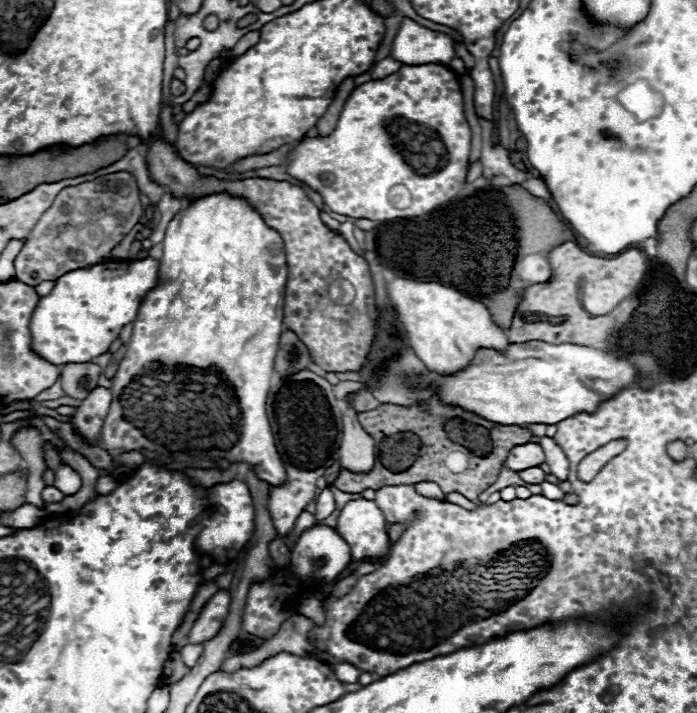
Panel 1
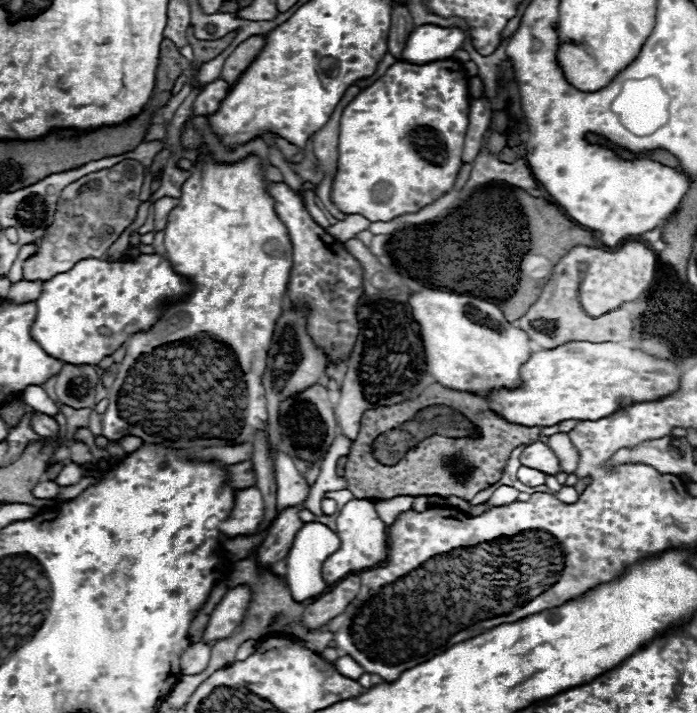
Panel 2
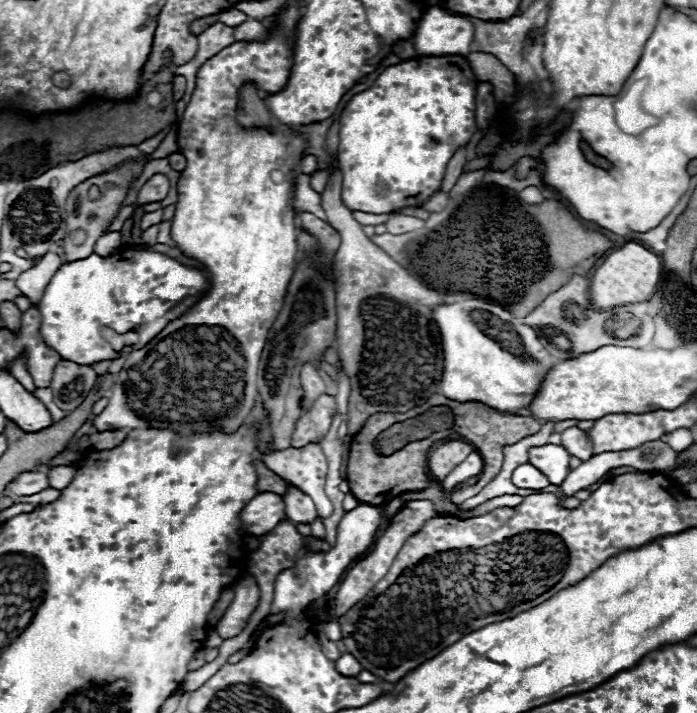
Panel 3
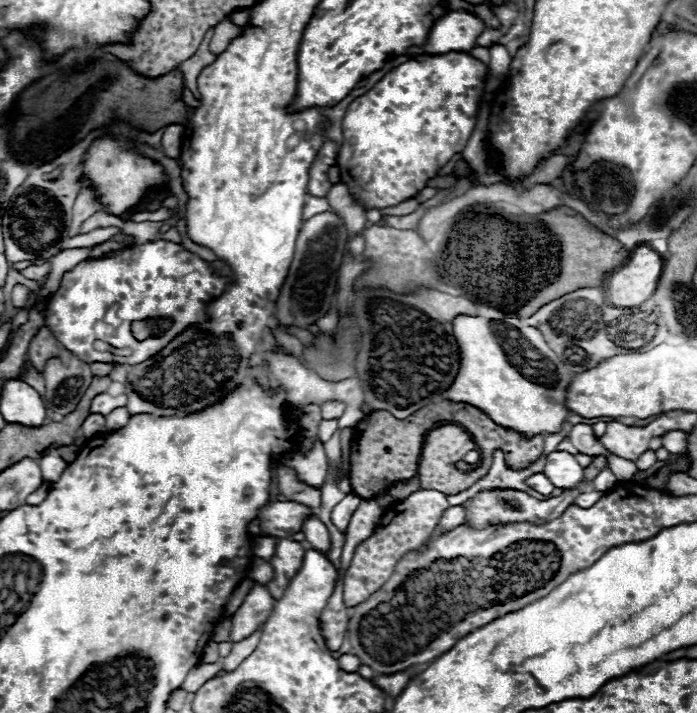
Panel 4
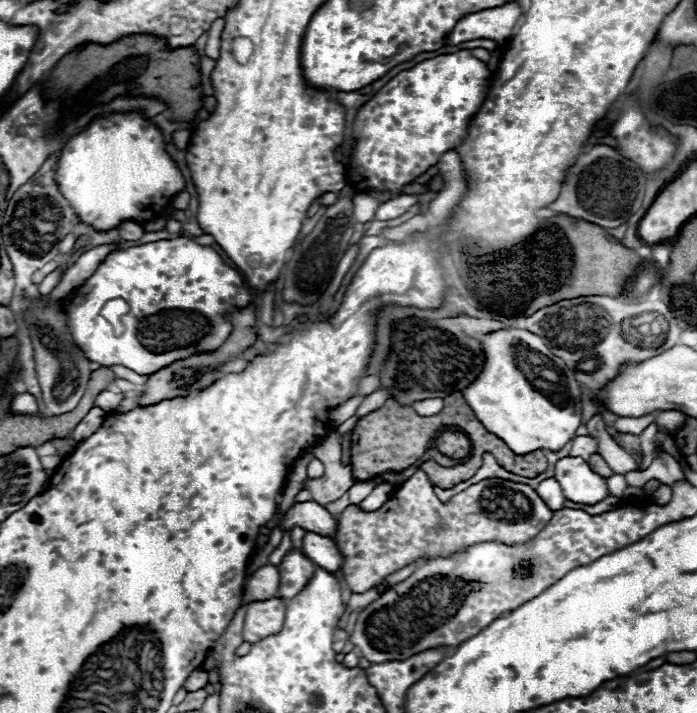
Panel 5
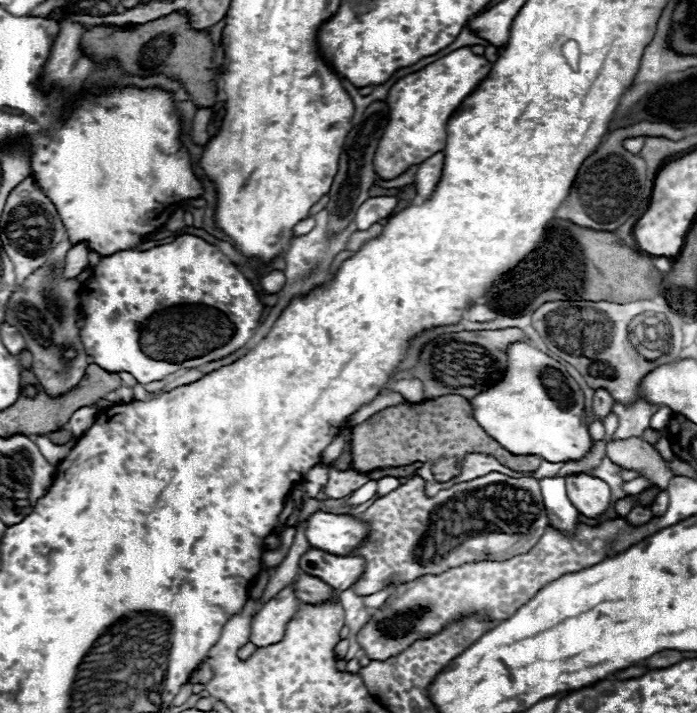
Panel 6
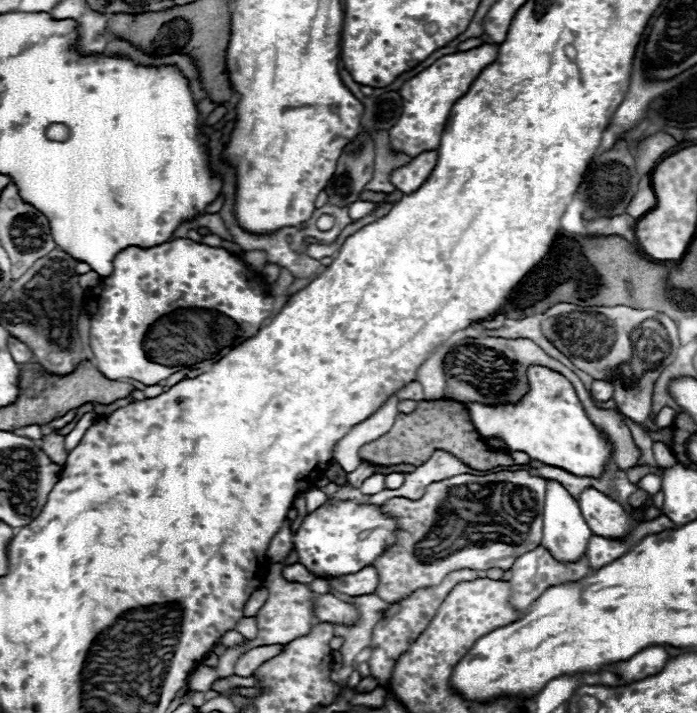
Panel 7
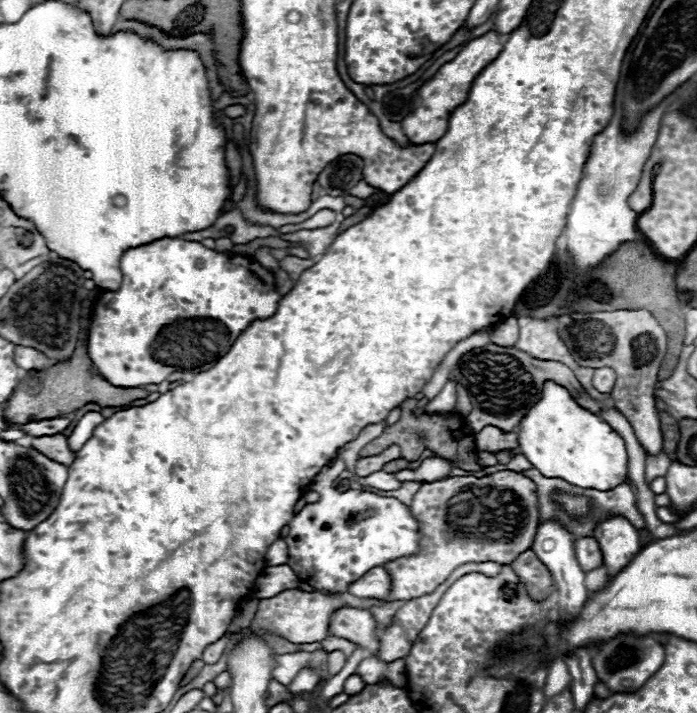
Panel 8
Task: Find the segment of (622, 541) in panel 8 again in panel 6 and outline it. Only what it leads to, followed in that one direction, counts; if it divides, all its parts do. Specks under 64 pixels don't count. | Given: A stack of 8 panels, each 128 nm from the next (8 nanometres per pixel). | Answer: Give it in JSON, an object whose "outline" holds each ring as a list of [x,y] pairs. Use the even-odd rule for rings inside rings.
{"outline":[[[588,474],[566,476],[566,490],[578,512],[588,518],[600,518],[612,508],[610,488],[600,478]]]}

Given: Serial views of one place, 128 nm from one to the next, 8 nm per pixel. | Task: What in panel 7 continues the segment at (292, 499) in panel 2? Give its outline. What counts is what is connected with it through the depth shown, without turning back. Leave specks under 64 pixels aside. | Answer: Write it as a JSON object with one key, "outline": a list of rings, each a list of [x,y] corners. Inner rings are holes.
{"outline":[[[290,564],[282,570],[284,580],[288,582],[298,582],[298,584],[310,584],[316,576],[310,574],[306,568],[302,568],[302,564]],[[374,566],[362,568],[362,572],[356,572],[354,576],[342,576],[338,580],[328,580],[334,590],[348,594],[348,596],[364,596],[364,594],[374,594],[378,588],[378,572]]]}

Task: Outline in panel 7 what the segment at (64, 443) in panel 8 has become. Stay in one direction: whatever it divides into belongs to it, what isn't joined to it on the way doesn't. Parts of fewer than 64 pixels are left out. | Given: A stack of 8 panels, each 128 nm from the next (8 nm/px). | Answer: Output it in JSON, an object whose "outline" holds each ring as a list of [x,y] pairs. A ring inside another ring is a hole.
{"outline":[[[56,432],[46,434],[46,436],[42,438],[40,448],[42,448],[42,450],[50,456],[50,460],[54,460],[56,464],[62,466],[62,464],[66,462],[68,452],[66,452],[66,448],[64,448],[64,436],[60,436],[60,434],[56,434]]]}

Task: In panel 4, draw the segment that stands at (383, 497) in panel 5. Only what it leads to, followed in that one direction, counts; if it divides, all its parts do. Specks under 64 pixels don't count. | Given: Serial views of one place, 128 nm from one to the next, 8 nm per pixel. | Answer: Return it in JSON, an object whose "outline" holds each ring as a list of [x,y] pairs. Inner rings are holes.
{"outline":[[[370,498],[370,500],[360,500],[360,506],[356,508],[352,520],[350,520],[350,526],[348,526],[348,534],[346,534],[346,544],[344,544],[344,552],[342,552],[342,572],[340,572],[340,580],[338,580],[338,588],[342,588],[342,574],[344,570],[348,568],[350,560],[352,560],[352,554],[354,554],[354,548],[370,536],[370,532],[374,530],[374,526],[378,524],[382,516],[382,508],[378,504],[376,498]]]}

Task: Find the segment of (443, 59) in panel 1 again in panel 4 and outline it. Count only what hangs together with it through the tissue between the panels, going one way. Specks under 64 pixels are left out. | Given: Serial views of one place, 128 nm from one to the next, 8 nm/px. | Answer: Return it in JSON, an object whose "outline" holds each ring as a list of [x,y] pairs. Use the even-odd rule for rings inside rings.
{"outline":[[[446,12],[438,24],[430,30],[430,40],[424,50],[428,54],[442,54],[464,50],[470,52],[476,46],[476,38],[482,34],[484,24],[480,18],[466,12]]]}

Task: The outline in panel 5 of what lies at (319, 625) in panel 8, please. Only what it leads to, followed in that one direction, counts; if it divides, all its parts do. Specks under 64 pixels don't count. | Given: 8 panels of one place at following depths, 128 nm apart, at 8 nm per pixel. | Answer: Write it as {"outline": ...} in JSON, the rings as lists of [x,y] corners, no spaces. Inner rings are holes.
{"outline":[[[270,598],[264,602],[250,602],[244,620],[244,640],[254,644],[266,636],[278,634],[284,624],[286,600],[284,598]]]}

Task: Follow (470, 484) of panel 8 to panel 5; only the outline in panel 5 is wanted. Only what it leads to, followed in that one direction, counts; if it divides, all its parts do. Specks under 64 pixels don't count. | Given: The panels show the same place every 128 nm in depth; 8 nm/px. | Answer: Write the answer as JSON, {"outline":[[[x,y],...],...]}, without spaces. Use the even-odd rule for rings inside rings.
{"outline":[[[416,470],[400,488],[394,490],[394,494],[374,512],[364,512],[360,506],[348,506],[340,518],[338,518],[338,536],[336,546],[346,556],[344,564],[344,582],[350,592],[362,594],[374,586],[380,586],[386,576],[392,572],[414,564],[418,560],[432,560],[432,558],[448,558],[456,554],[458,550],[464,550],[472,544],[480,542],[502,542],[508,546],[524,544],[532,540],[552,518],[552,510],[546,506],[546,502],[536,494],[536,490],[528,484],[510,482],[504,478],[488,478],[478,484],[472,484],[470,488],[462,490],[460,494],[452,496],[448,502],[440,502],[436,494],[432,492],[430,480],[424,470]]]}

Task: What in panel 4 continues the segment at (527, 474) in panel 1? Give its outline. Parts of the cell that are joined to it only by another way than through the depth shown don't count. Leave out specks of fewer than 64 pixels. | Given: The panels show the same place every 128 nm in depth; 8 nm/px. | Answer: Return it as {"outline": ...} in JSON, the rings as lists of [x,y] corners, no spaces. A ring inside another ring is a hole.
{"outline":[[[534,474],[532,478],[528,478],[526,480],[536,492],[540,492],[540,494],[544,494],[544,496],[552,496],[552,492],[554,492],[554,484],[544,476],[544,474]]]}

